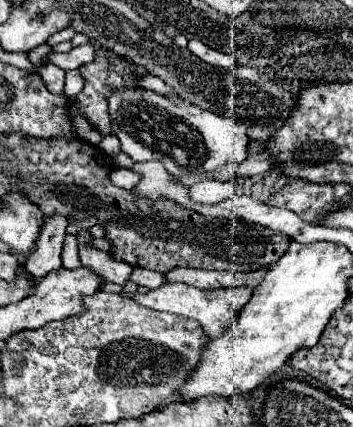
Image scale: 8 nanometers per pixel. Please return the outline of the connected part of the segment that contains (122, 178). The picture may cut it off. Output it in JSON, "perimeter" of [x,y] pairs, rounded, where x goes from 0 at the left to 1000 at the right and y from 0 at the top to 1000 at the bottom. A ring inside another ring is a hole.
{"perimeter":[[[323,393],[306,407],[306,417],[312,417],[317,431],[329,431],[340,440],[357,440],[357,445],[368,445],[368,436],[380,436],[397,422],[391,407],[380,407],[374,398],[357,398],[357,393]]]}

